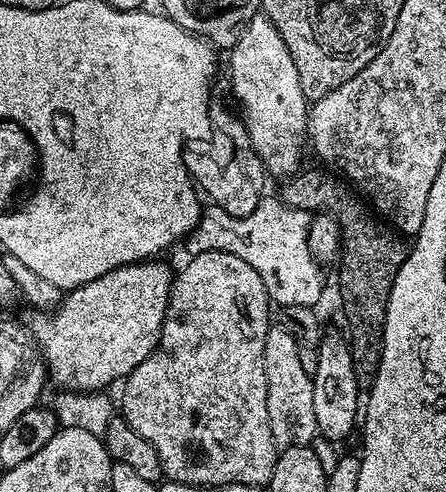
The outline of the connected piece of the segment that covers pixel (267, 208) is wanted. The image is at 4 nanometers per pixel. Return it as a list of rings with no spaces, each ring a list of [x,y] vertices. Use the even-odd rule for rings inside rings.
[[[263,197],[260,205],[243,219],[232,217],[232,213],[224,213],[219,207],[207,206],[202,220],[186,236],[184,247],[190,255],[219,251],[232,253],[232,257],[240,257],[240,261],[248,261],[248,265],[260,273],[271,304],[279,308],[288,305],[317,308],[322,299],[323,268],[310,252],[311,212],[301,211],[298,205],[283,203],[281,198],[270,198]]]

